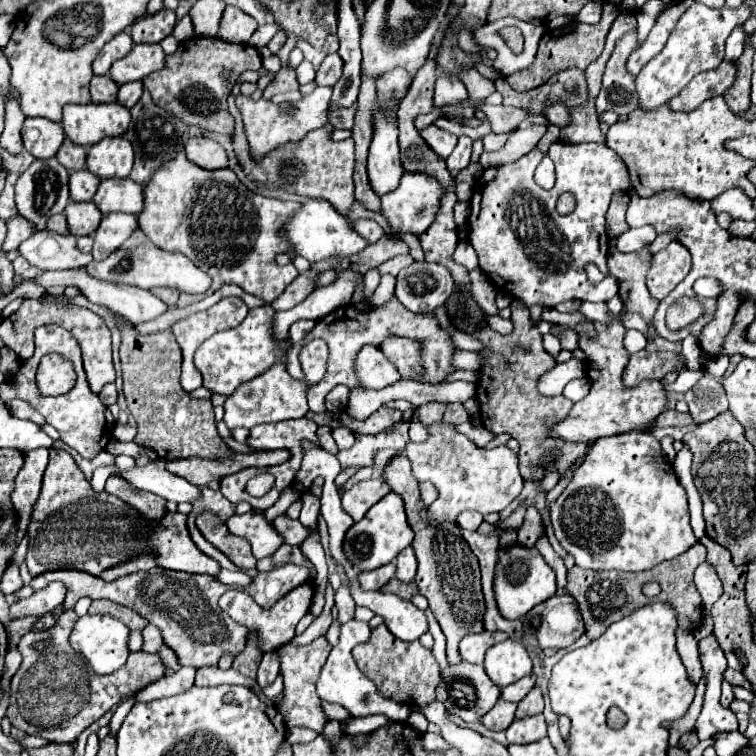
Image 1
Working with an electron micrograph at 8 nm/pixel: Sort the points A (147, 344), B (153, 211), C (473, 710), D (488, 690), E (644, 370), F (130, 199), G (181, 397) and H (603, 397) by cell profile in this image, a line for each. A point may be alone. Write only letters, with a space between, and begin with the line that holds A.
A G
B
C D
E
F
H

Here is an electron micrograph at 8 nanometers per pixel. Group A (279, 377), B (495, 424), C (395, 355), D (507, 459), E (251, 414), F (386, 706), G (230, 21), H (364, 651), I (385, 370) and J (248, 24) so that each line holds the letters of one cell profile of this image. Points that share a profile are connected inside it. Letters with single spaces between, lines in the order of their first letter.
A E
B
C
D
F
G J
H
I

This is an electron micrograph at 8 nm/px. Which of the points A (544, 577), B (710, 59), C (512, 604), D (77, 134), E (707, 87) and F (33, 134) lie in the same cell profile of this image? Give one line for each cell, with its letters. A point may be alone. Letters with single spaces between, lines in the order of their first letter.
A C
B
D
E
F

